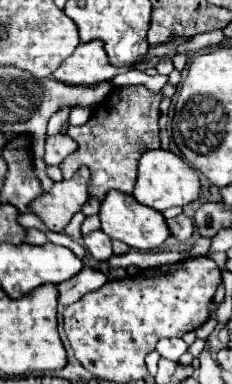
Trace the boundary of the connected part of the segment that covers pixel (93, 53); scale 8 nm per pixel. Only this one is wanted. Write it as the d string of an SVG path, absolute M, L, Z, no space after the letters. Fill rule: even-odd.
M101 41L79 43L71 57L67 57L61 67L53 73L57 81L67 85L97 85L101 81L113 81L113 77L121 73L119 67L113 67L107 61L107 53Z

